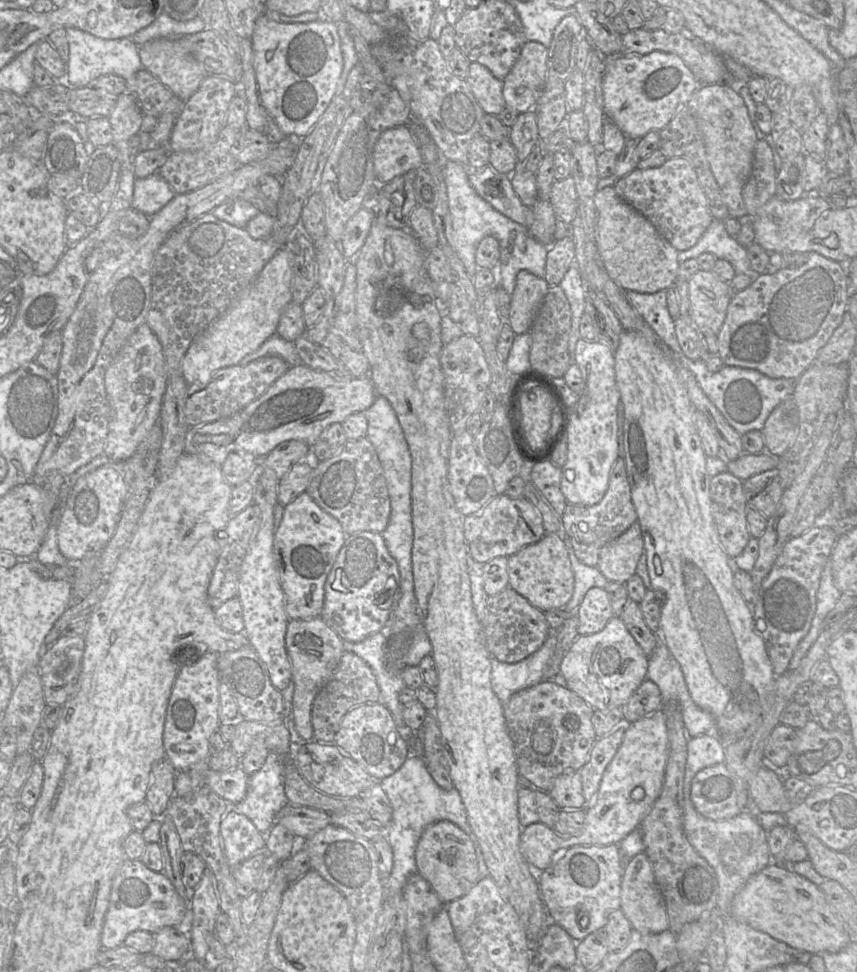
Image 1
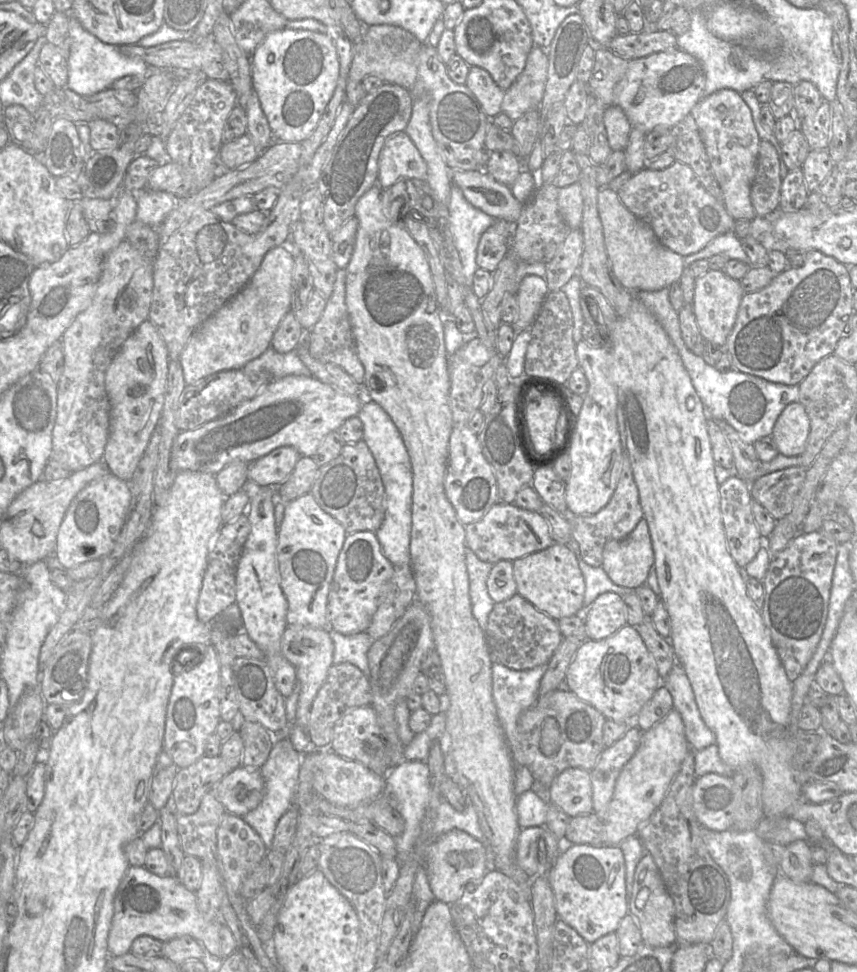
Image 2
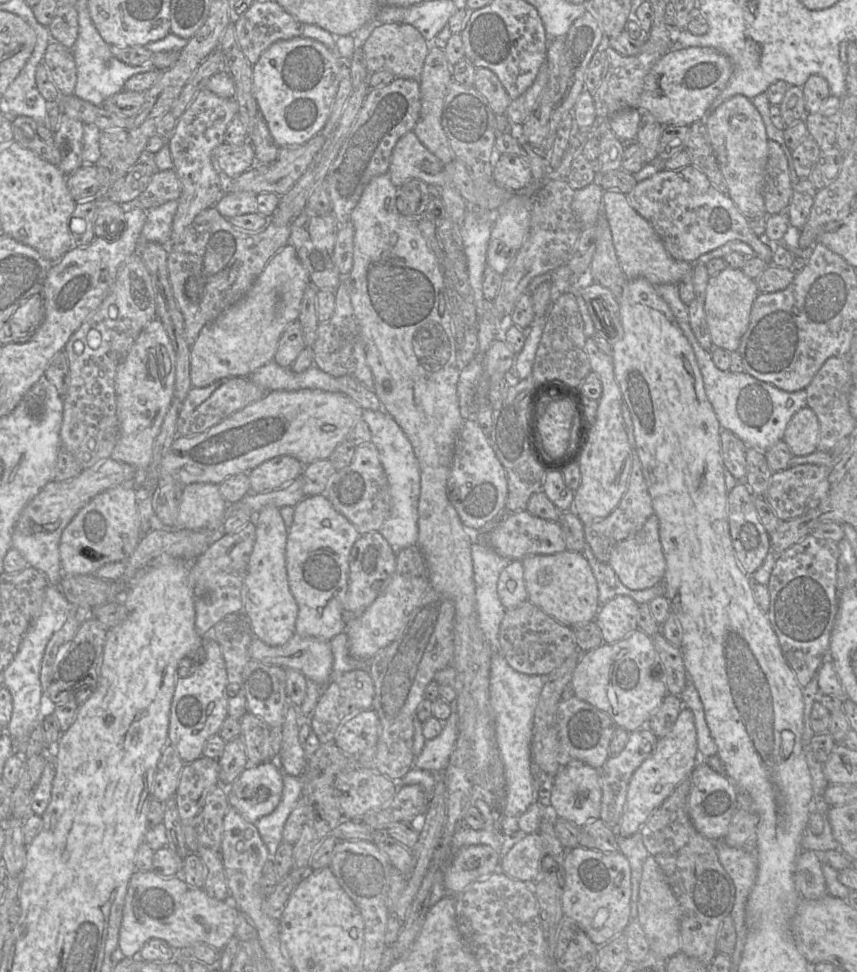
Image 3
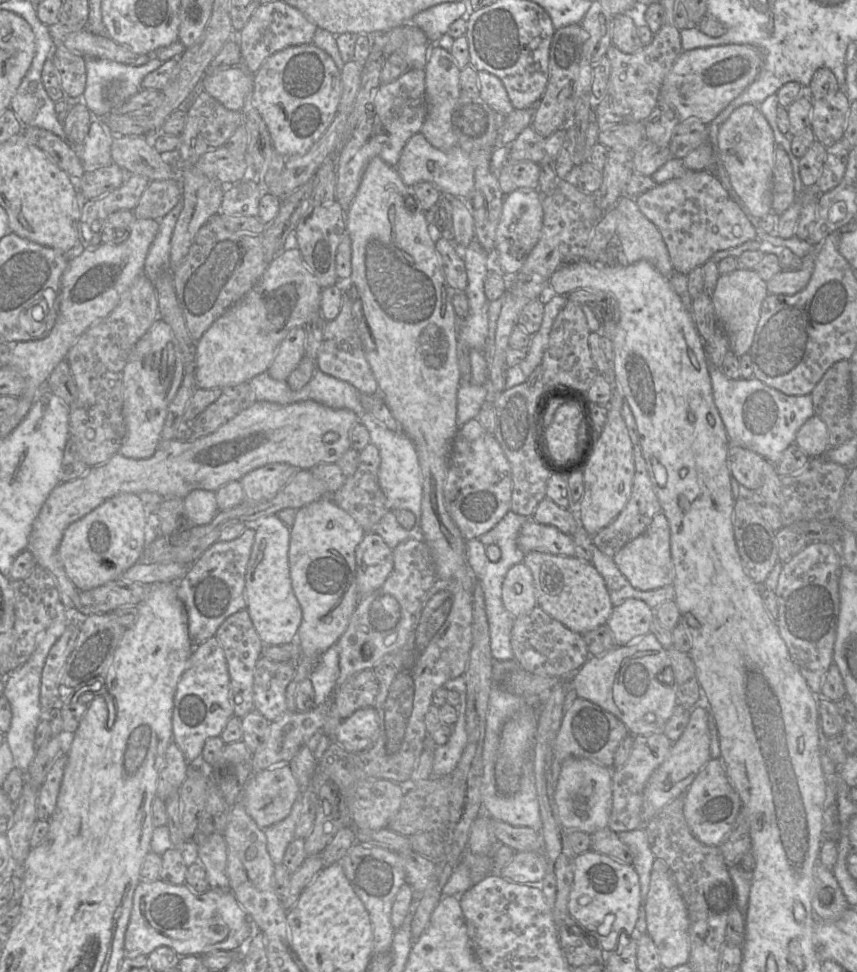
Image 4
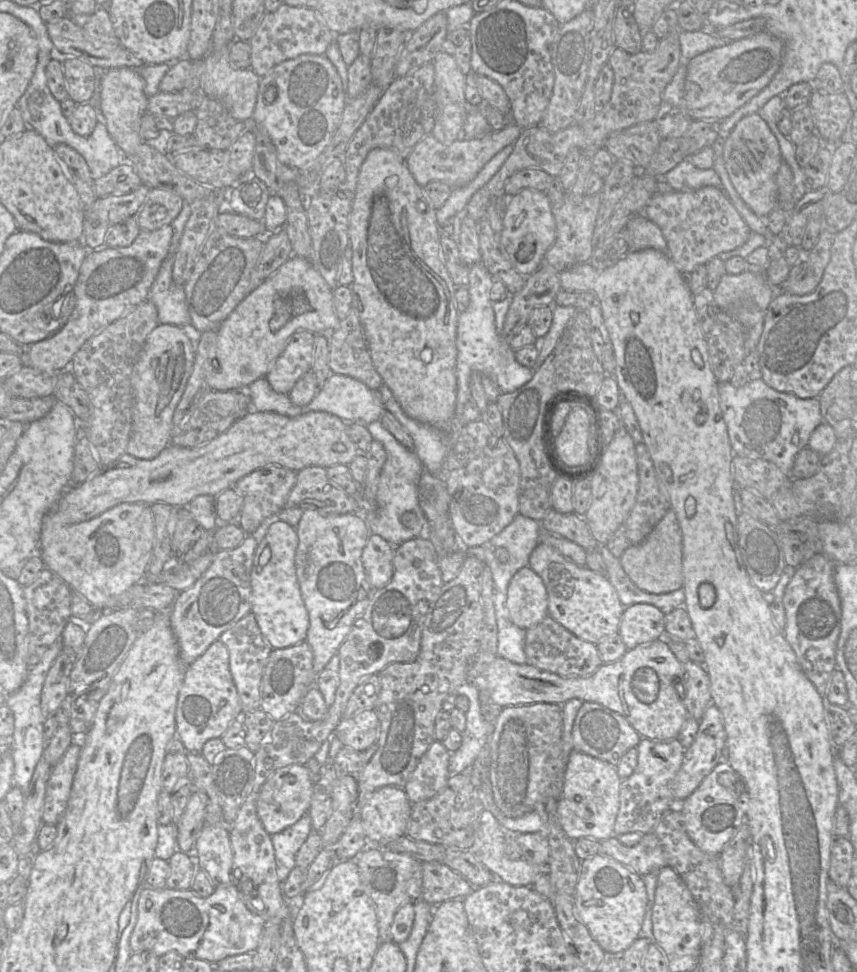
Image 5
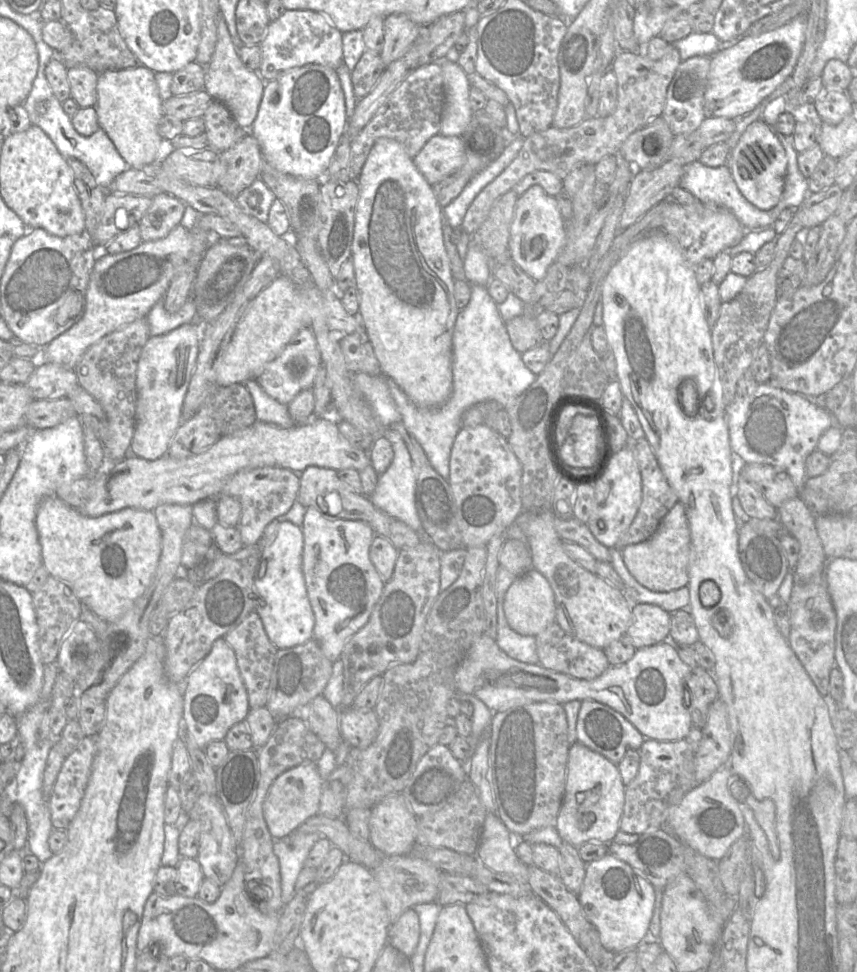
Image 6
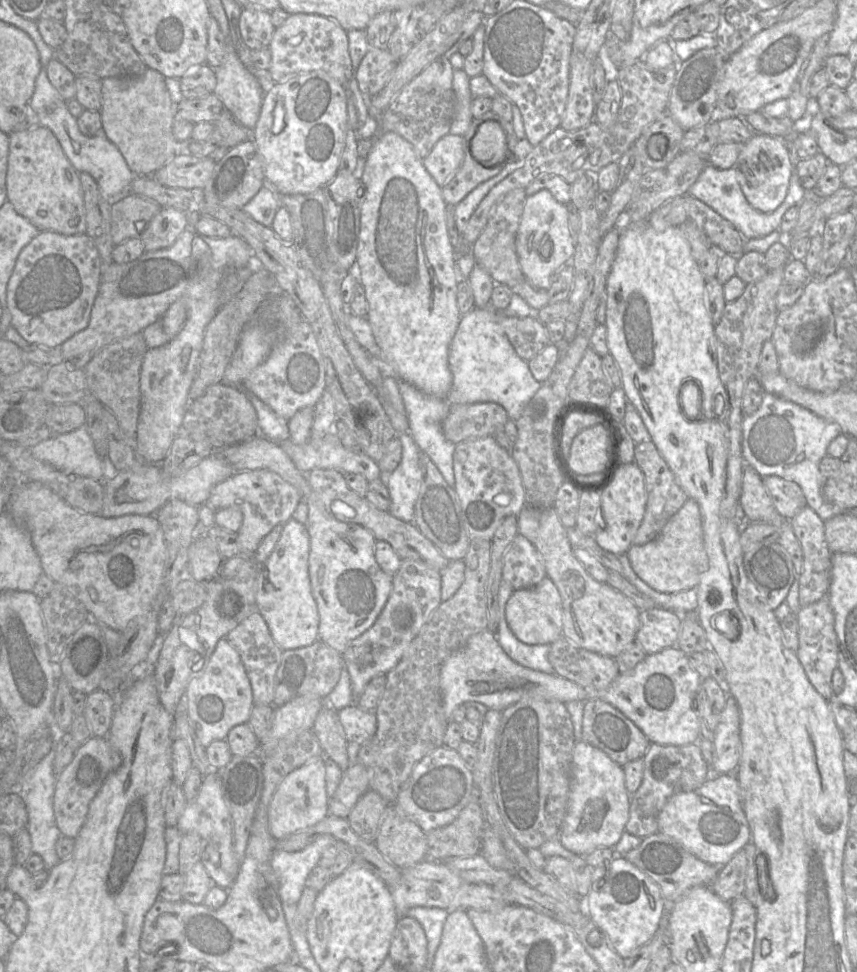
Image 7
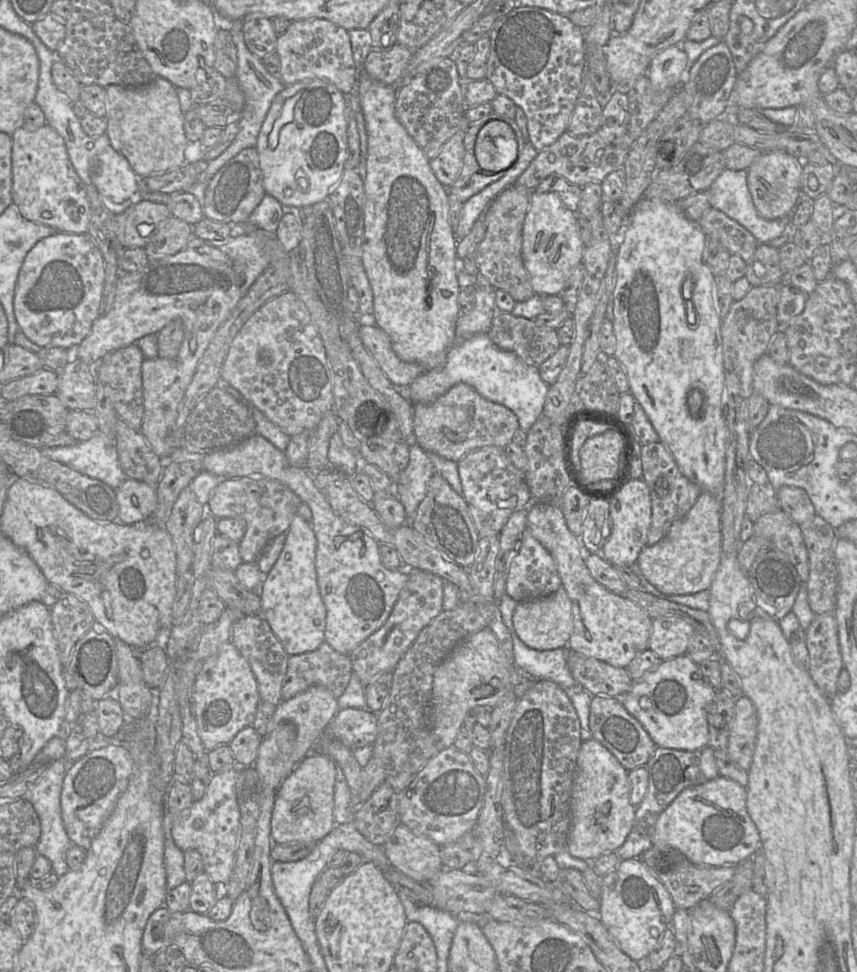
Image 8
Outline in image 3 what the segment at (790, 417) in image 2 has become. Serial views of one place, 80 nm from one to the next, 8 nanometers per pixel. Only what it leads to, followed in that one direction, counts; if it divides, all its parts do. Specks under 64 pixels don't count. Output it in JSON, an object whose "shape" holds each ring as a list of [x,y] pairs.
{"shape":[[[808,406],[797,411],[789,421],[783,441],[794,456],[804,456],[817,451],[820,426],[815,412]]]}

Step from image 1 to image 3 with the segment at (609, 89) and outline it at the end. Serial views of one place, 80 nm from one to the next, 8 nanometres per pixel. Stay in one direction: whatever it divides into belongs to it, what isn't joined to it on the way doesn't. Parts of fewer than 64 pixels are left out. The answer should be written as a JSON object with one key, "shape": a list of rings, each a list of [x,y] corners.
{"shape":[[[676,46],[646,75],[638,110],[649,112],[662,126],[689,126],[703,122],[713,101],[728,84],[732,72],[731,60],[713,48]]]}

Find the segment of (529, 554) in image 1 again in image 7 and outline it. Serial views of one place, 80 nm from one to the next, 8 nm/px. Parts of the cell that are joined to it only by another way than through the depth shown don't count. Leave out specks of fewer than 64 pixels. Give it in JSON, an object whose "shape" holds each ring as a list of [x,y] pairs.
{"shape":[[[525,506],[516,516],[518,534],[526,537],[540,554],[547,577],[556,586],[562,602],[563,636],[580,648],[600,655],[616,658],[636,639],[640,627],[640,610],[619,591],[607,583],[594,580],[573,554],[573,547],[567,537],[566,528],[560,522],[553,508],[539,510]]]}

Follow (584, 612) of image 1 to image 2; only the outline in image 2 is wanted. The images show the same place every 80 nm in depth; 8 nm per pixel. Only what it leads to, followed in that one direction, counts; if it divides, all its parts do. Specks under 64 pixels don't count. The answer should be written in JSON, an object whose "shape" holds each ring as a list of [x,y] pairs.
{"shape":[[[600,594],[590,605],[585,617],[588,639],[602,640],[614,635],[627,624],[627,609],[620,595]]]}

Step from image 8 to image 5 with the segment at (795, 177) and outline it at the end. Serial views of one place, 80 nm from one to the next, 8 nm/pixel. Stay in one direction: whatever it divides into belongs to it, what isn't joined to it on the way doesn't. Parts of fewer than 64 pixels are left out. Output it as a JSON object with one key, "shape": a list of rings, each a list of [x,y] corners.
{"shape":[[[759,113],[747,115],[736,123],[724,143],[723,155],[731,183],[739,196],[757,216],[767,217],[776,208],[776,176],[782,156],[777,137]]]}

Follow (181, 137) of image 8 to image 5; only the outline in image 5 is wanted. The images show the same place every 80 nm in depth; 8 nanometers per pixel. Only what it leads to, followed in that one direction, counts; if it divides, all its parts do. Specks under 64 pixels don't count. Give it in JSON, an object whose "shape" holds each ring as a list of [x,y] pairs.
{"shape":[[[120,67],[99,71],[99,108],[107,131],[123,156],[135,154],[137,148],[145,142],[139,133],[140,118],[147,111],[148,104],[144,86],[144,79],[135,68]]]}

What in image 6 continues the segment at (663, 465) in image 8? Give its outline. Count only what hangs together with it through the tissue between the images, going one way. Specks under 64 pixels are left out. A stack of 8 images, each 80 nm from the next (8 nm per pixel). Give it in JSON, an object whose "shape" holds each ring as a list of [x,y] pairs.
{"shape":[[[643,438],[637,442],[632,442],[632,448],[641,474],[642,501],[631,525],[615,544],[614,548],[619,551],[622,551],[626,546],[648,540],[654,534],[662,519],[679,502],[676,493],[666,480],[647,439]]]}

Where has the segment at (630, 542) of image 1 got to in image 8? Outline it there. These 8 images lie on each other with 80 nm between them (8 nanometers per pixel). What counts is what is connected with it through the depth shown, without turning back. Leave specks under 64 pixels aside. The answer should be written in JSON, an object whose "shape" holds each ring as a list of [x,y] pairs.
{"shape":[[[703,491],[689,512],[671,525],[661,541],[643,548],[636,564],[661,593],[688,595],[710,588],[722,553],[721,496]]]}

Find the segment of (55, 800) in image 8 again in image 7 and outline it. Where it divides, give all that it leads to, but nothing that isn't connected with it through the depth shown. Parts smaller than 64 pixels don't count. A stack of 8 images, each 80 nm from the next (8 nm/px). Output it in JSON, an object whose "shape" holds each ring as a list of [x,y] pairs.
{"shape":[[[52,742],[50,752],[32,769],[24,773],[20,780],[16,783],[21,783],[22,789],[19,793],[24,800],[28,813],[28,825],[32,842],[32,851],[42,857],[45,863],[45,869],[50,871],[60,862],[60,858],[56,852],[56,842],[62,836],[59,830],[54,814],[53,799],[56,784],[56,774],[53,770],[53,762],[55,758],[57,743]]]}

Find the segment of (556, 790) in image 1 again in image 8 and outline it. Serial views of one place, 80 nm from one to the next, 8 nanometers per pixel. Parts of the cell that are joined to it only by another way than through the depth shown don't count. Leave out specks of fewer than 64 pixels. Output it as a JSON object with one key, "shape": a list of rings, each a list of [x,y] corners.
{"shape":[[[593,738],[582,741],[570,799],[571,829],[567,850],[571,856],[594,861],[605,853],[616,852],[633,831],[635,808],[630,800],[628,771],[598,741]]]}

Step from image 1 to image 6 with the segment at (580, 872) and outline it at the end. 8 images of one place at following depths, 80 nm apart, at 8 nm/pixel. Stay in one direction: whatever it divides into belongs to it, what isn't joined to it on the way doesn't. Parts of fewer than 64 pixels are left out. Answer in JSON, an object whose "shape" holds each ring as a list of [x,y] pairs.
{"shape":[[[608,853],[586,864],[578,899],[587,919],[596,927],[602,945],[614,954],[634,950],[645,939],[652,919],[653,885],[626,862]]]}

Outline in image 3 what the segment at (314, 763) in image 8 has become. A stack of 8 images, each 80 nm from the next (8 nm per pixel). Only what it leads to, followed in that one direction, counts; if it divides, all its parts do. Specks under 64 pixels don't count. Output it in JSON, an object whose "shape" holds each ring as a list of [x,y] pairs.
{"shape":[[[266,761],[247,766],[237,779],[225,786],[230,808],[236,809],[251,823],[270,814],[279,804],[283,791],[278,764],[278,761]]]}

